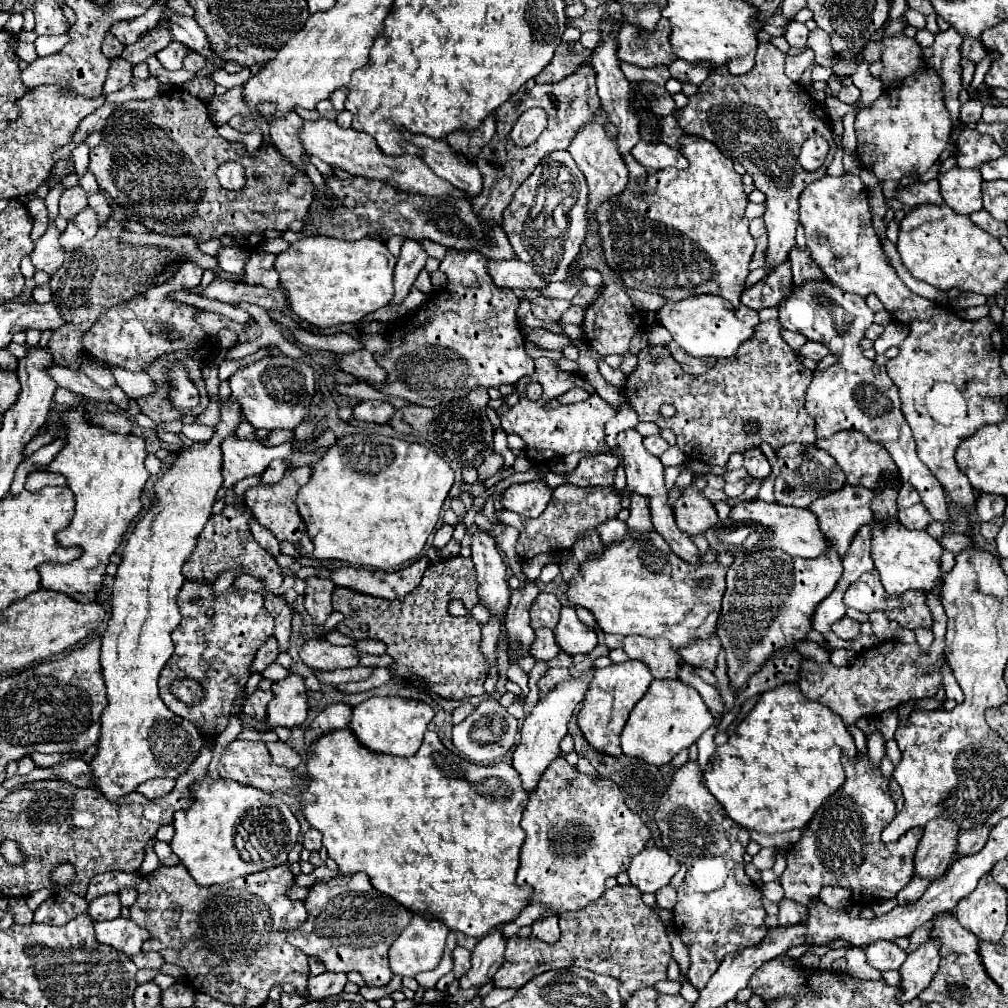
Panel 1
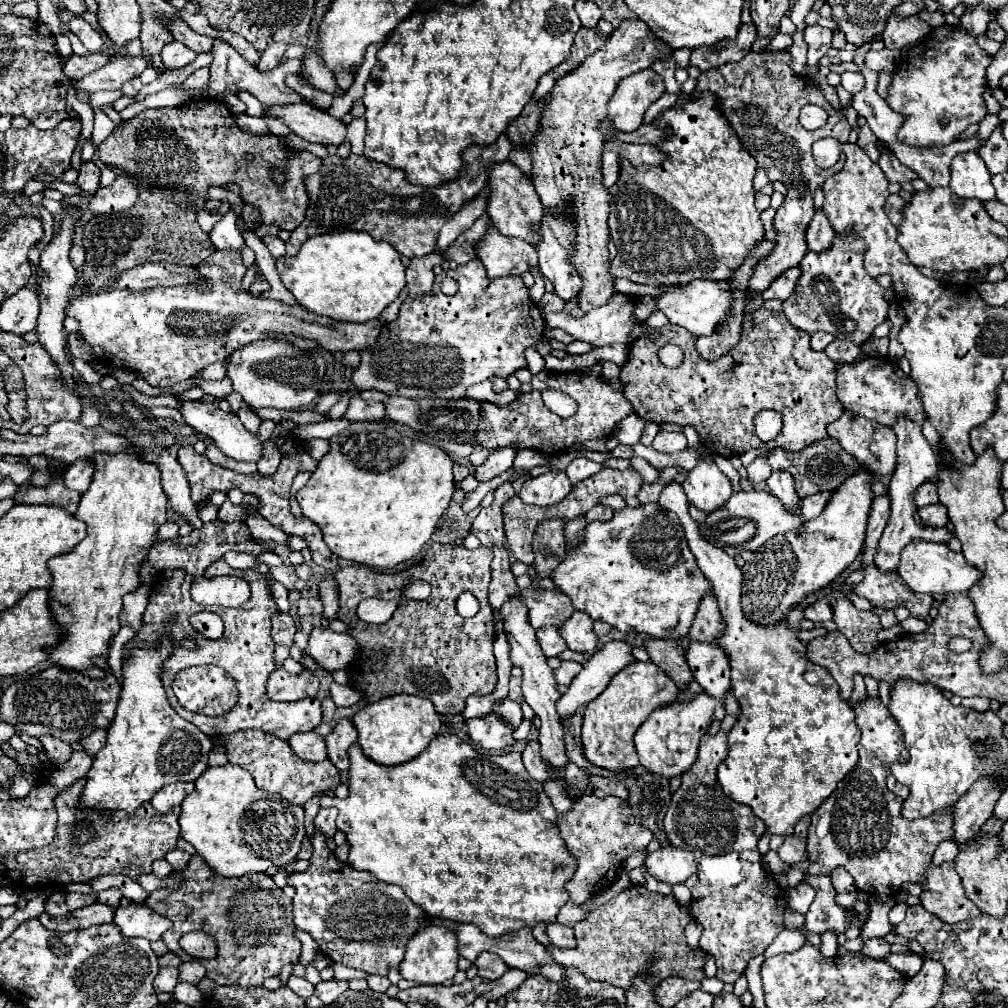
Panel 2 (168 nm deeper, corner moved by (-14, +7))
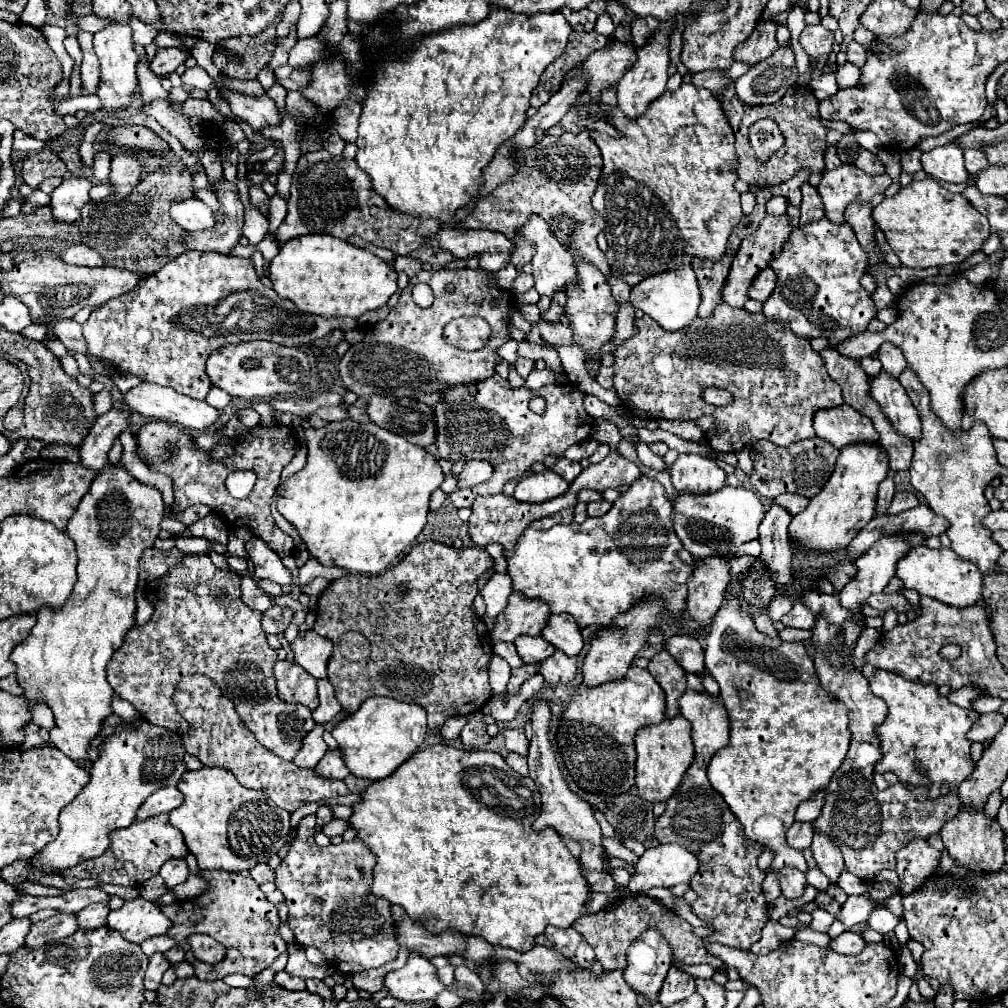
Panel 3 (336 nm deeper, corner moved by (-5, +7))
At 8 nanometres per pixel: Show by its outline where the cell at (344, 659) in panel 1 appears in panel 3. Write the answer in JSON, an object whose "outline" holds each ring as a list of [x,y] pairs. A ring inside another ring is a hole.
{"outline":[[[314,630],[301,632],[291,642],[293,660],[305,668],[313,678],[321,680],[327,676],[327,660],[333,652],[333,644],[329,640],[319,636]]]}

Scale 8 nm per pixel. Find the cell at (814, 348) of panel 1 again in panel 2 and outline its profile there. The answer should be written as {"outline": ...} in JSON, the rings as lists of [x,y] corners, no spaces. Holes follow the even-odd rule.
{"outline":[[[836,338],[834,342],[830,342],[824,350],[836,364],[852,364],[858,360],[860,356],[860,346],[856,346],[850,340],[840,340]]]}

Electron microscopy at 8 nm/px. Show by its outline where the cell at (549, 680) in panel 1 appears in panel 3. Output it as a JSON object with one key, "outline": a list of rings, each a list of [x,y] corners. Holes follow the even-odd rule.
{"outline":[[[557,650],[539,664],[539,672],[549,684],[567,684],[577,674],[577,658],[571,658],[565,652]]]}

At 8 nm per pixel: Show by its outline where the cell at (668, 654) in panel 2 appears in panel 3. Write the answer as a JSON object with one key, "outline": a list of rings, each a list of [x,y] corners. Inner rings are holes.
{"outline":[[[663,650],[653,656],[647,670],[655,676],[659,686],[665,690],[665,694],[667,694],[665,716],[673,718],[675,714],[679,714],[679,698],[683,696],[683,692],[687,688],[683,668],[679,668],[675,658]]]}

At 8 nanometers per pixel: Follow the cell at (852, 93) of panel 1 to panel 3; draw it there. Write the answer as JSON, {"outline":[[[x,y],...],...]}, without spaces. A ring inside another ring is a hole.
{"outline":[[[845,62],[843,66],[839,66],[839,70],[835,74],[839,88],[855,86],[859,82],[859,76],[861,76],[861,70],[855,64],[851,64],[851,62]]]}

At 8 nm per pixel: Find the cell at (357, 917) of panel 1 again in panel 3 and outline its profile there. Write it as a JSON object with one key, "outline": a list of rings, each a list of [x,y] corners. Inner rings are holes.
{"outline":[[[311,814],[299,822],[289,854],[275,870],[275,886],[285,896],[289,908],[289,928],[293,930],[297,942],[321,950],[327,962],[343,974],[379,968],[395,960],[399,944],[395,940],[391,904],[371,894],[375,854],[363,840],[319,848],[313,836],[315,816]]]}

